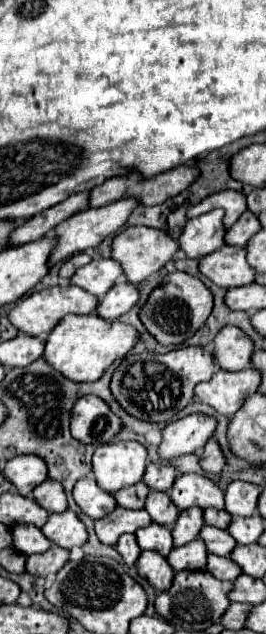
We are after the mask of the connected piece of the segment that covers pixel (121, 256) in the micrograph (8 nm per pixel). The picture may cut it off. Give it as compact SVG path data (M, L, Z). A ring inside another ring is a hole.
M128 227L114 237L114 245L112 245L112 257L122 263L124 275L128 277L130 283L142 283L150 275L158 273L168 261L174 259L174 255L178 251L180 251L180 247L170 237L168 231L152 229L152 227Z

